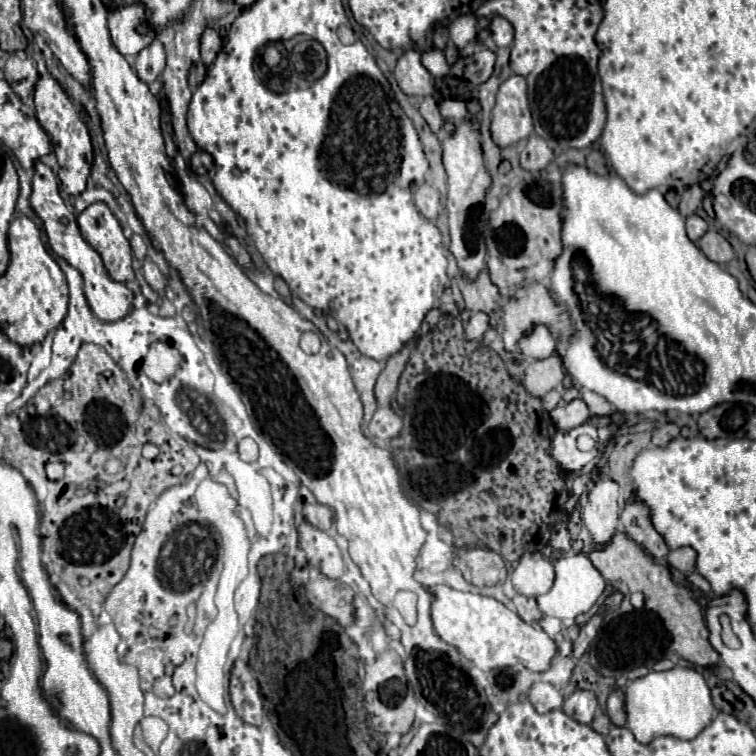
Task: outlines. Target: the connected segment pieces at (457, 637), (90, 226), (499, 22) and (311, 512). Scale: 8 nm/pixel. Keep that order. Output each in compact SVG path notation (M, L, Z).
M434 586L430 590L434 592L432 622L436 634L444 642L456 646L460 654L478 668L494 670L522 664L528 670L544 672L552 666L552 658L558 652L556 642L540 626L524 622L516 612L508 610L502 602L488 596L458 592L448 586Z
M104 202L88 206L78 216L78 226L86 242L102 256L104 268L116 282L134 280L132 250L122 228Z
M494 16L490 30L492 30L492 38L494 38L496 46L510 46L512 44L514 28L512 28L512 24L506 18Z
M322 504L304 506L304 518L320 530L330 530L332 524L334 524L334 512L328 506L322 506Z

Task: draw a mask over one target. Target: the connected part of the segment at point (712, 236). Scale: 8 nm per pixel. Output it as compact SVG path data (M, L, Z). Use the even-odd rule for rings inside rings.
M714 230L706 232L706 234L700 238L698 246L700 246L700 250L702 250L712 262L716 262L716 264L728 264L728 262L736 256L736 254L734 254L734 248L730 246L730 242L728 242L724 236L720 236L718 232L714 232Z

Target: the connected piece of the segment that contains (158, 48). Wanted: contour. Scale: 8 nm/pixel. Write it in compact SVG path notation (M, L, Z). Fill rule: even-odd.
M154 40L148 48L140 50L136 56L136 72L138 78L146 84L156 82L166 66L166 52L162 50L162 42Z

